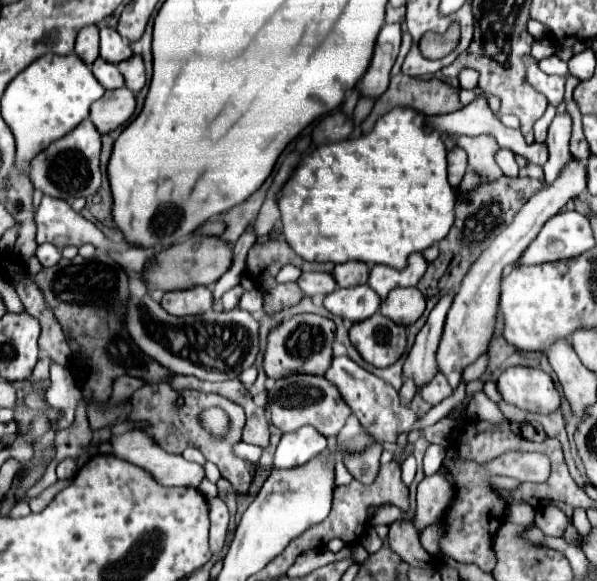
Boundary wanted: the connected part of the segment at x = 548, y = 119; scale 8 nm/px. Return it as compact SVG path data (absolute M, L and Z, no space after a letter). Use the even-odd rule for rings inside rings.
M548 105L546 115L542 115L542 117L536 121L536 125L534 125L534 141L536 141L536 143L544 143L544 139L546 139L546 131L548 131L548 125L552 123L554 115L556 115L556 105Z

